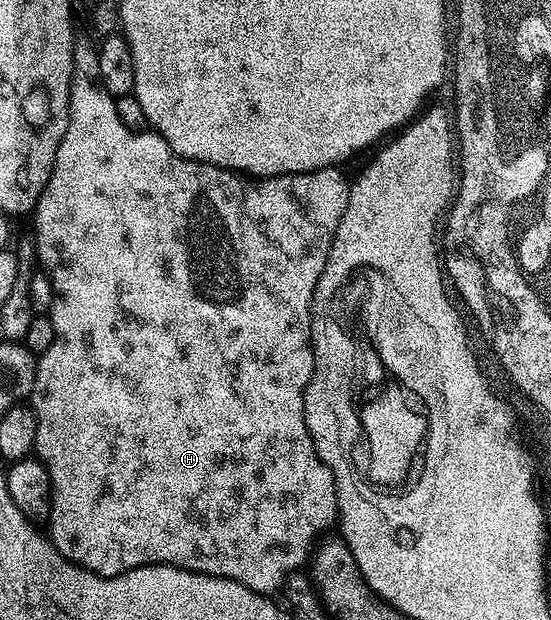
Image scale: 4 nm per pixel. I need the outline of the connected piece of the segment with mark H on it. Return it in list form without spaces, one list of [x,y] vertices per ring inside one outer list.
[[[75,37],[74,47],[72,48],[68,128],[64,128],[64,140],[60,140],[60,148],[56,148],[56,160],[52,172],[48,176],[48,184],[40,196],[38,205],[32,211],[32,219],[34,218],[32,245],[36,251],[37,261],[42,261],[41,269],[49,276],[50,283],[54,285],[54,305],[48,314],[54,325],[54,339],[52,340],[52,348],[48,348],[48,352],[44,352],[38,358],[38,371],[36,372],[32,395],[32,409],[36,416],[36,440],[34,441],[33,453],[39,462],[45,464],[50,477],[50,517],[48,519],[50,530],[48,529],[48,537],[55,548],[69,562],[74,562],[85,570],[91,570],[93,574],[99,574],[105,578],[111,578],[141,566],[179,566],[197,574],[211,574],[213,578],[236,580],[240,584],[252,588],[257,594],[270,596],[273,595],[273,590],[275,592],[281,591],[282,583],[285,582],[288,575],[307,565],[312,554],[312,547],[315,545],[314,537],[321,530],[326,530],[329,526],[333,527],[338,517],[338,489],[328,464],[324,464],[324,460],[320,460],[312,436],[306,427],[304,392],[307,384],[312,380],[312,372],[314,371],[314,347],[310,341],[310,309],[314,299],[314,289],[320,280],[320,272],[324,272],[324,264],[328,260],[328,252],[332,248],[336,228],[340,228],[340,216],[344,216],[344,208],[348,208],[350,182],[341,174],[343,172],[341,169],[333,166],[320,168],[316,172],[253,179],[245,174],[235,174],[233,170],[225,170],[219,166],[188,160],[184,156],[177,155],[159,134],[153,132],[137,134],[136,131],[129,130],[126,127],[125,120],[122,119],[121,112],[118,111],[117,104],[119,103],[116,98],[99,81],[98,49],[99,47],[93,37]]]

